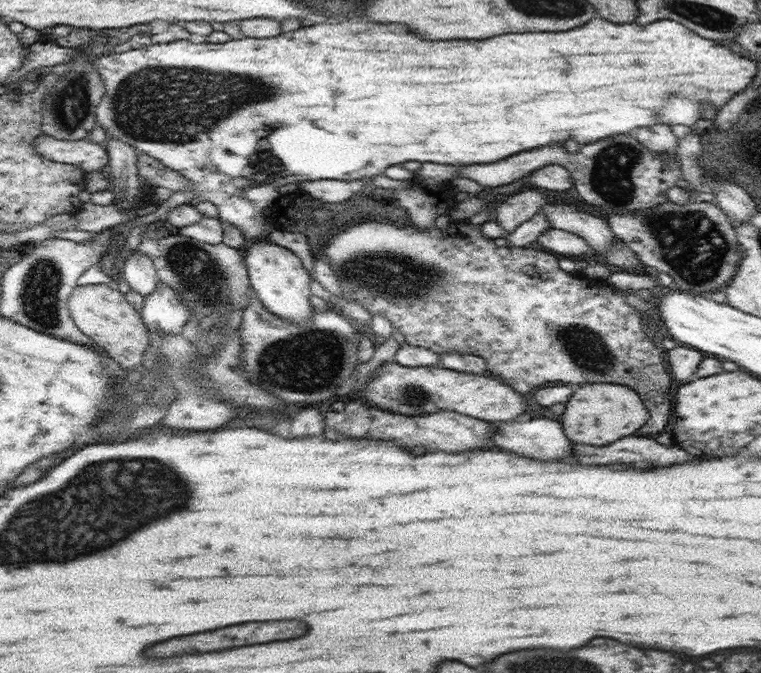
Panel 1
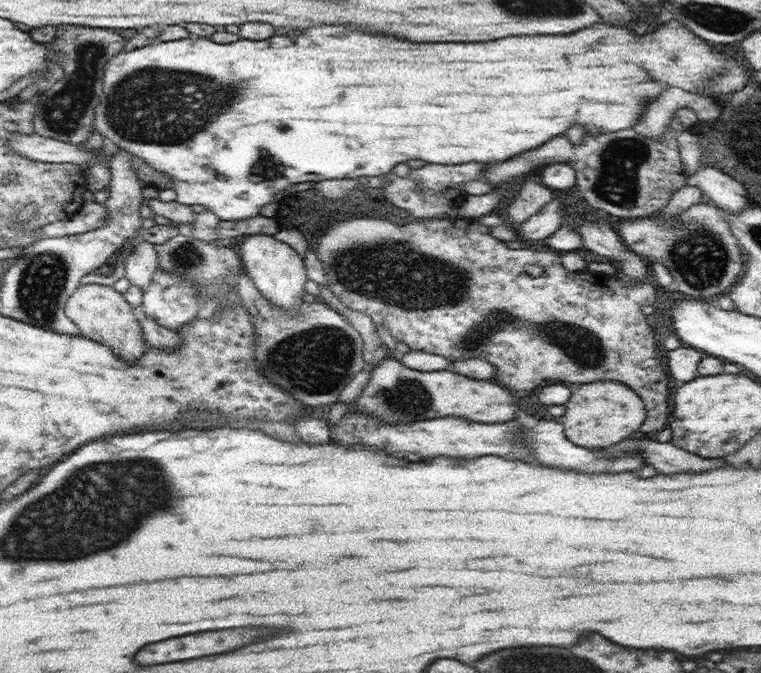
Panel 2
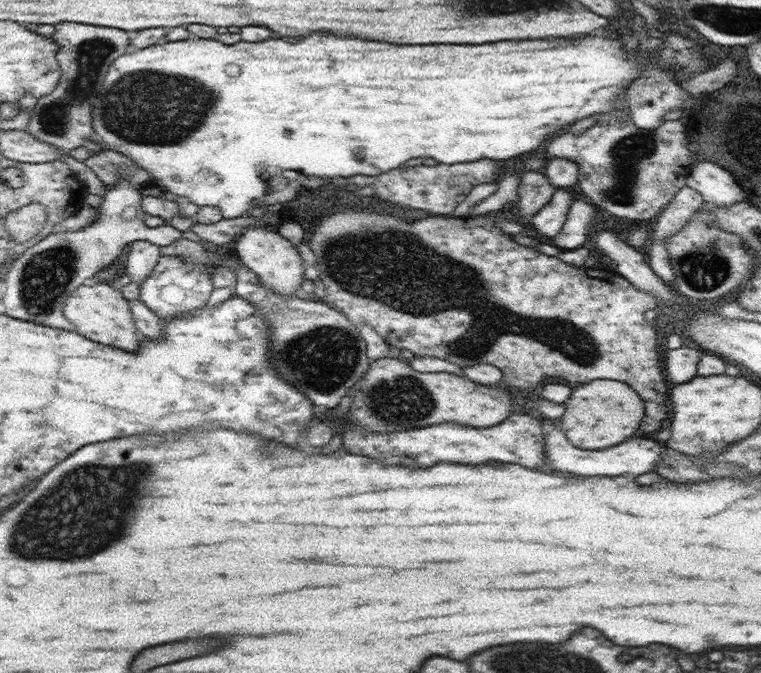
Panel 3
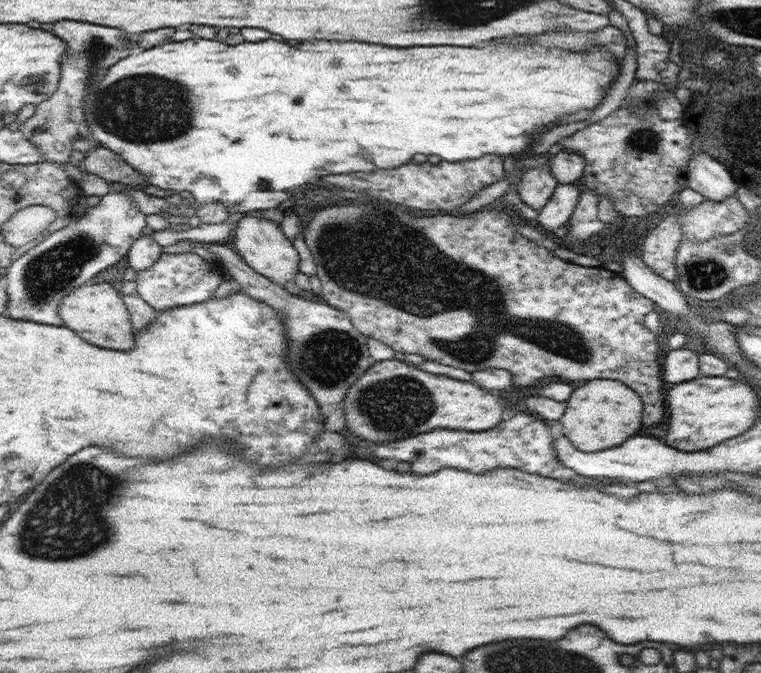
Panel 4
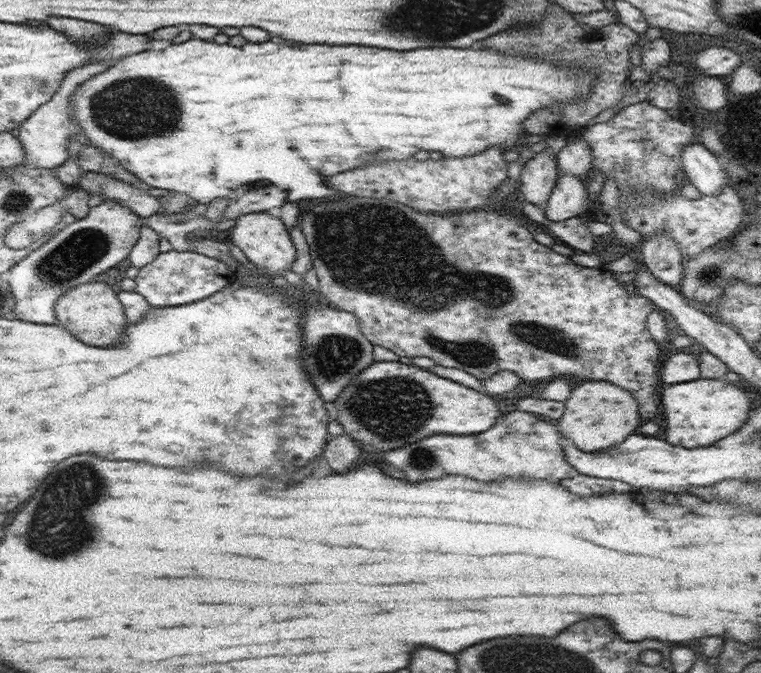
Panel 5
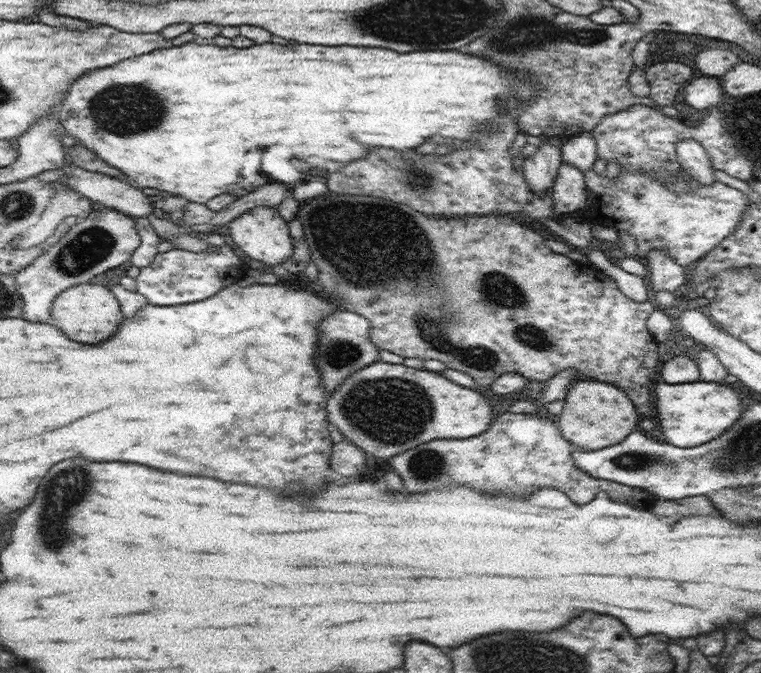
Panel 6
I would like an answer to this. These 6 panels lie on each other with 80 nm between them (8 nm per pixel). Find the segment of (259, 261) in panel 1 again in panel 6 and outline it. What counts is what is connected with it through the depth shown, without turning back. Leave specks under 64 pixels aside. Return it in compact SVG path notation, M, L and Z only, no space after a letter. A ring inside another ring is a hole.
M252 208L237 216L225 230L232 240L254 260L259 260L269 268L277 264L283 264L286 259L292 257L293 242L289 233L289 222L286 222L281 214L272 208Z

